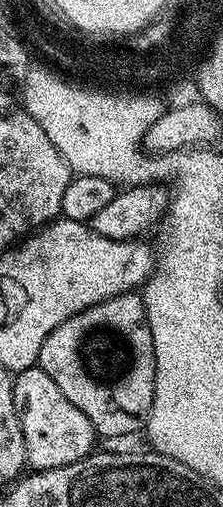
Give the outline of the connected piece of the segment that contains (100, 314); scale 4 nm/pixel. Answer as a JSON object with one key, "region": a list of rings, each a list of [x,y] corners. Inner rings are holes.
{"region":[[[138,294],[115,295],[57,325],[41,345],[38,366],[89,417],[96,436],[119,439],[146,428],[155,396],[155,354],[147,306]]]}

